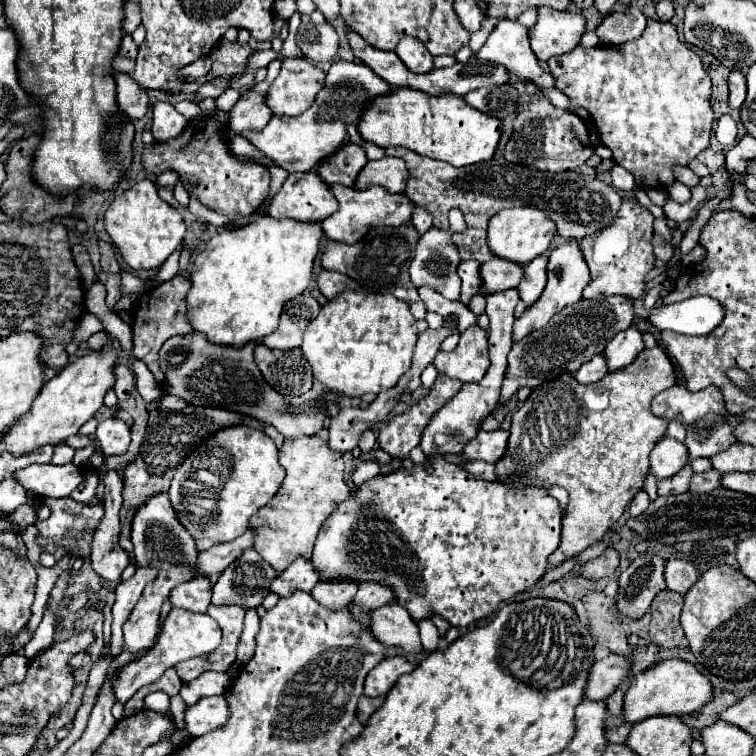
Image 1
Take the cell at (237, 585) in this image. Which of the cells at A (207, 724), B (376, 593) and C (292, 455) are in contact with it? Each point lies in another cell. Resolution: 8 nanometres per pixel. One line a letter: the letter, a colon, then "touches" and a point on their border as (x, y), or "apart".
A: apart
B: apart
C: touches (265, 561)

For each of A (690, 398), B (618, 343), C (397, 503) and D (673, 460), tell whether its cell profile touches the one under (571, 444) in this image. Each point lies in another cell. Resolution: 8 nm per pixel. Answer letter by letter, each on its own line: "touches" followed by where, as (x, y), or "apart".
A: touches (653, 398)
B: touches (629, 364)
C: touches (521, 486)
D: touches (651, 452)

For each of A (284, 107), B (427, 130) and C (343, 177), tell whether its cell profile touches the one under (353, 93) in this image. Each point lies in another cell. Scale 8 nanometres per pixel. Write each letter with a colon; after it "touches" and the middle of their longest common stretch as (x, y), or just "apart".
A: touches (308, 107)
B: touches (370, 104)
C: touches (331, 154)

